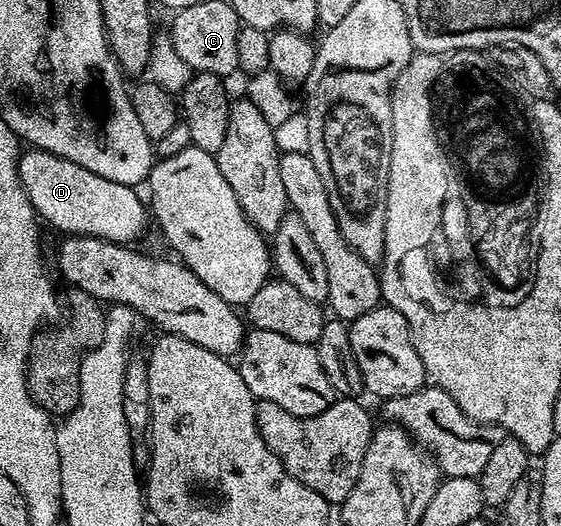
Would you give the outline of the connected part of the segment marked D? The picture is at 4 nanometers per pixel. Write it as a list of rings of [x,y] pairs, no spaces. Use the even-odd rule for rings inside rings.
[[[31,148],[20,155],[19,180],[36,213],[42,219],[44,216],[53,227],[60,228],[60,233],[73,236],[96,236],[102,240],[112,240],[115,244],[130,245],[142,234],[147,220],[149,224],[149,212],[145,207],[144,197],[142,200],[135,193],[138,191],[132,185],[109,182],[109,178],[101,178],[101,174],[93,174],[93,170],[85,170],[85,166],[77,166],[51,152],[43,152],[40,148]]]

